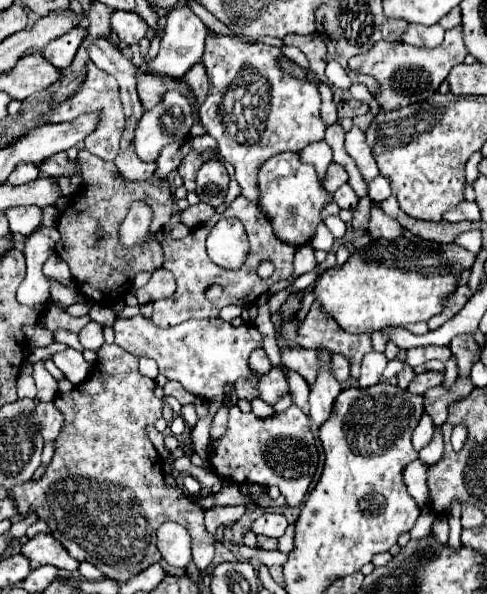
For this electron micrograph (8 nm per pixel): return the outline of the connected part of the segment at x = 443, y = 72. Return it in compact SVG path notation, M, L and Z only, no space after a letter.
M455 27L445 31L445 41L435 49L413 47L407 43L379 41L367 53L351 57L349 69L355 73L365 73L375 77L381 85L381 93L375 97L377 103L381 105L381 111L393 111L397 107L405 107L433 95L443 83L443 79L449 75L449 71L455 65L463 63L465 55L467 55L467 49L463 45L463 29Z

